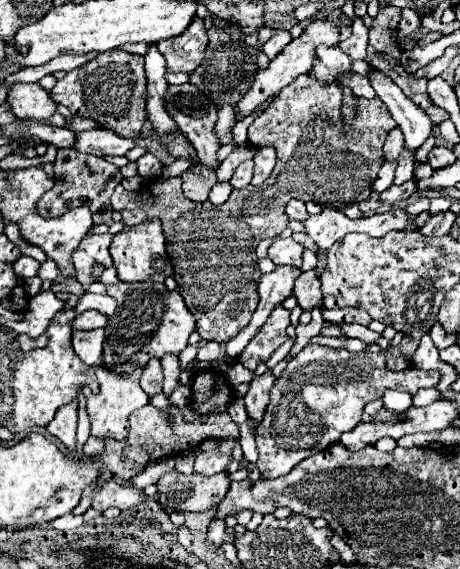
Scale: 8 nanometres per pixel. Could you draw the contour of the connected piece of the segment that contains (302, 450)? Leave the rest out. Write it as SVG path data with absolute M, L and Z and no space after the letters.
M308 344L296 358L288 362L282 376L276 380L272 392L270 392L270 404L266 406L266 414L256 428L256 446L260 452L258 468L262 472L262 478L278 478L288 474L298 462L304 458L310 458L316 452L326 450L328 446L336 444L338 438L344 432L350 432L356 424L360 424L364 406L370 400L382 398L382 394L390 388L416 394L420 388L434 388L440 380L440 374L434 370L414 370L408 366L402 372L392 372L386 366L386 352L348 352L346 348L330 348L330 346L318 346Z

